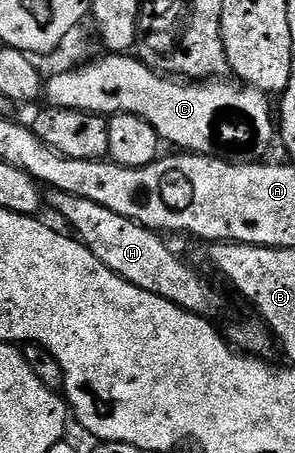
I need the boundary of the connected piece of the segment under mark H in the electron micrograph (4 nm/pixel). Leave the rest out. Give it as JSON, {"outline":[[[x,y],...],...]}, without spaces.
{"outline":[[[52,186],[46,187],[42,196],[44,203],[48,207],[51,205],[72,226],[70,229],[89,248],[89,252],[93,252],[93,256],[97,256],[97,260],[101,260],[105,268],[109,268],[129,284],[145,292],[153,292],[153,296],[161,296],[191,314],[212,316],[211,314],[218,312],[219,298],[211,291],[210,284],[189,263],[182,262],[159,239],[162,237],[156,231],[125,216],[117,216],[117,212],[109,212],[109,208],[101,208],[101,204],[93,204],[93,200],[69,196],[69,192],[61,192]]]}

